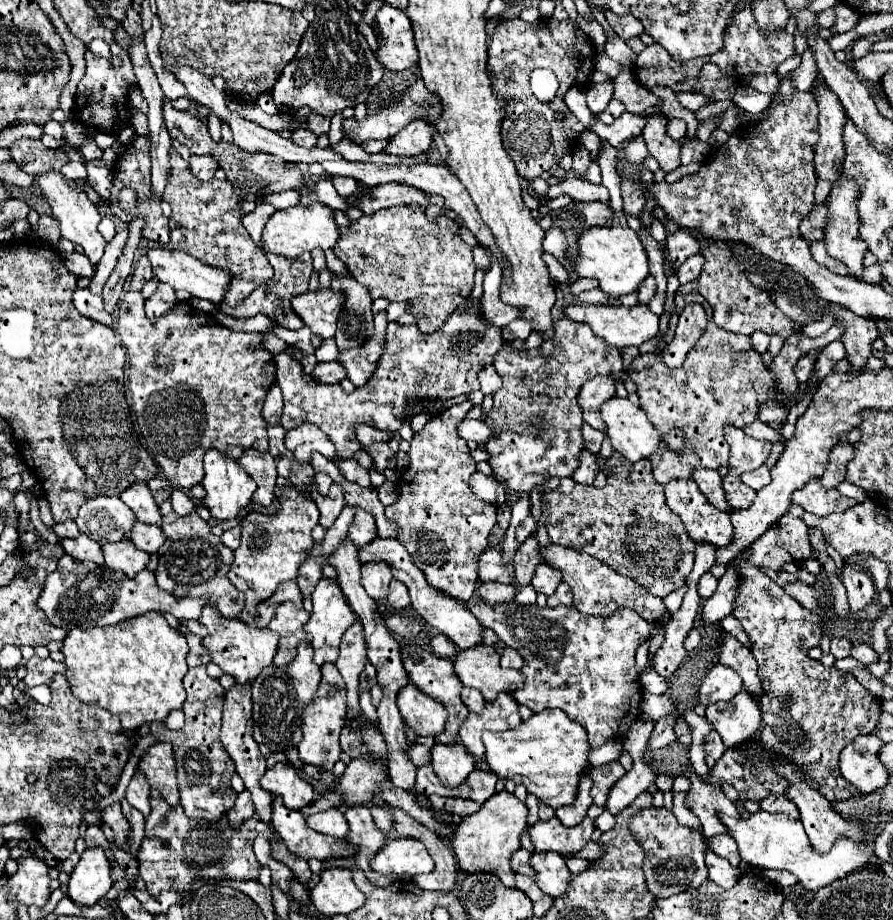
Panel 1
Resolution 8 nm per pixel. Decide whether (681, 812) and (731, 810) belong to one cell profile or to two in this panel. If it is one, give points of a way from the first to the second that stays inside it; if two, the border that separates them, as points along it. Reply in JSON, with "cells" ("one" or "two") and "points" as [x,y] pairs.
{"cells":"two","points":[[686,792],[685,805],[698,817],[698,820],[701,822],[703,831],[705,832],[706,836]]}

